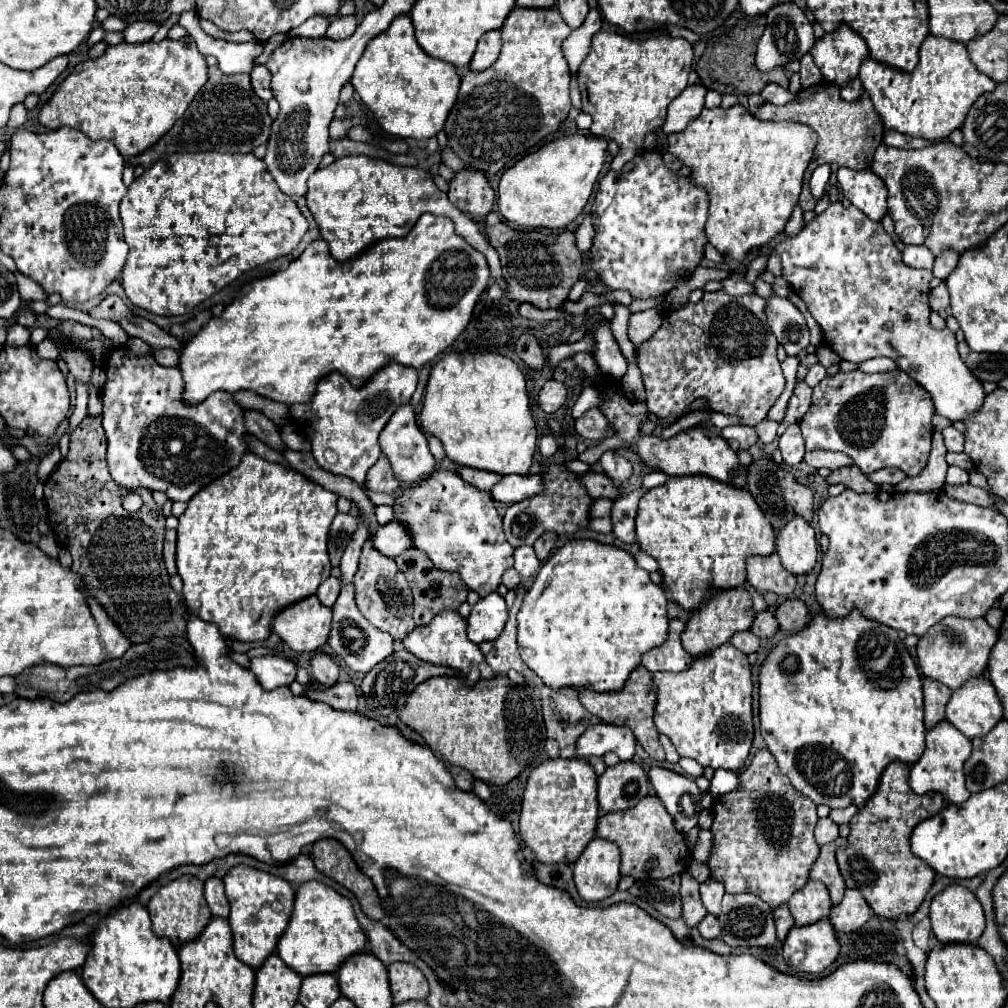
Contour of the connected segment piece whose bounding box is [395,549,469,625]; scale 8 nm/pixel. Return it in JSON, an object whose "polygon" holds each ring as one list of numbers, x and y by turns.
{"polygon":[[409,549,401,555,395,557,397,567,405,573,409,587,413,591,413,617,415,617,415,625,425,625,433,619,433,615,445,611,445,609,453,609,457,611,457,607,465,601,469,587,465,587,465,583,459,579,457,573,449,573,449,571,441,571,433,565,433,561,429,561,429,557,419,551,419,549]]}

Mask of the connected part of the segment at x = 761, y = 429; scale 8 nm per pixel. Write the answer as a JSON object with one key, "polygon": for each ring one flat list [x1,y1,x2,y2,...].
{"polygon":[[765,419,765,421,761,421,759,425,757,425,757,433,759,433,759,441,761,443,771,443,771,441,775,441,777,439,777,421,769,421,769,419]]}

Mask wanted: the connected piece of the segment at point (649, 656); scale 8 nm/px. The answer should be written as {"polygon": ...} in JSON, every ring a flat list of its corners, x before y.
{"polygon":[[681,619,669,621,669,635,661,647,653,647,641,657,641,665,655,673,655,671,685,671,691,665,691,655,681,645,681,631,685,623]]}

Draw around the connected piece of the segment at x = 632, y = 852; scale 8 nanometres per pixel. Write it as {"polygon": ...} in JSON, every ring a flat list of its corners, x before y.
{"polygon":[[645,795,635,807,625,811,613,811,605,813,597,821,597,837,615,841,621,849,621,875,631,875,633,879,665,879,673,873,679,873,683,869,683,863,687,859,685,855,685,837,673,827,673,819,665,811,661,799,657,795]]}

